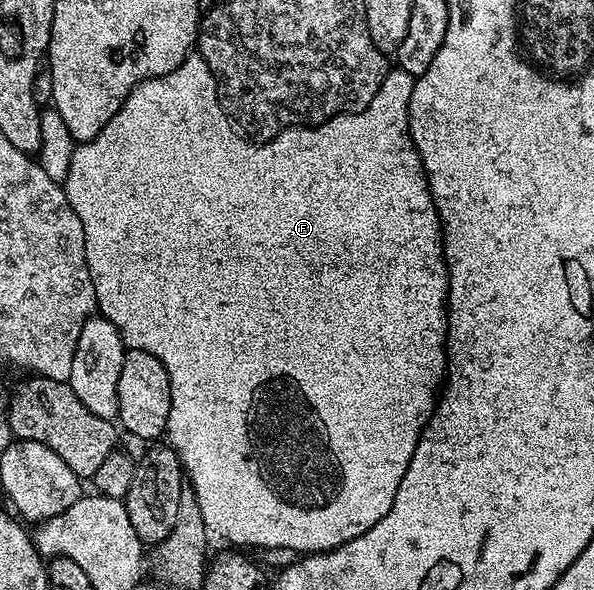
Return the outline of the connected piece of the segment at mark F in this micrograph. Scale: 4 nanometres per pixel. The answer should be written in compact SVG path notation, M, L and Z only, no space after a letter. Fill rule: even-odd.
M191 54L191 55L189 55L189 56L187 56L187 58L186 58L186 60L185 60L185 61L184 61L184 63L183 63L183 64L181 64L181 65L180 65L180 66L176 66L176 70L172 70L172 71L171 71L171 72L169 72L169 73L168 73L168 74L164 74L164 75L163 75L163 76L157 76L157 77L156 77L156 78L152 78L152 79L151 79L151 80L145 80L145 81L144 81L144 82L140 82L140 83L139 83L139 84L137 84L137 86L135 86L135 88L134 88L134 89L132 89L132 90L131 90L131 92L130 92L130 93L129 93L129 94L128 94L128 98L127 98L127 99L126 99L126 101L124 101L124 102L123 102L123 103L122 103L122 105L121 105L121 106L120 106L120 110L116 110L116 114L112 114L112 118L111 118L111 119L110 119L110 121L109 121L109 122L108 122L108 123L106 123L106 125L105 125L105 126L104 126L104 127L102 127L102 129L101 129L101 130L100 130L100 134L96 134L96 138L92 138L92 139L91 139L91 140L83 140L83 141L81 141L81 143L79 143L79 144L78 144L78 145L77 145L77 147L75 147L75 149L74 149L74 153L73 153L73 154L72 154L72 160L71 160L71 165L70 165L70 166L69 166L69 167L68 167L68 174L67 174L67 178L66 178L66 180L65 180L65 181L64 181L64 187L65 187L65 189L66 189L66 197L67 197L67 198L68 198L68 202L69 202L69 203L70 203L70 205L71 205L71 206L72 206L72 210L76 210L76 218L80 218L80 222L81 222L81 223L82 223L82 225L83 225L83 226L84 226L84 254L85 254L85 255L86 255L86 261L87 261L87 262L88 262L88 270L89 270L89 271L90 271L90 277L91 277L91 278L92 278L92 286L93 286L93 287L94 287L94 289L95 289L95 290L96 290L96 298L97 298L97 299L98 299L98 306L97 306L97 311L98 311L98 312L99 312L99 313L101 313L101 315L102 315L102 316L103 316L103 317L104 317L104 318L105 318L105 320L107 320L107 321L108 321L108 322L112 322L112 326L116 326L116 330L117 330L117 331L118 331L118 333L119 333L119 334L120 334L120 338L121 338L121 339L122 339L122 343L123 343L123 345L125 345L125 347L126 347L126 348L127 348L127 349L131 349L131 348L135 348L135 349L136 349L136 350L148 350L148 354L156 354L156 358L160 358L160 362L161 362L161 363L162 363L162 365L163 365L163 366L164 366L164 370L168 370L168 374L169 374L169 375L170 375L170 413L169 413L169 414L168 414L168 422L167 422L167 423L166 423L166 431L165 431L165 435L166 435L166 436L167 436L167 437L169 437L169 436L170 436L170 440L168 440L168 444L169 444L169 447L171 447L171 448L173 448L173 449L174 449L174 451L175 451L175 452L177 452L177 453L178 453L178 458L179 458L179 460L181 460L181 462L182 462L182 467L183 467L183 469L184 469L184 472L185 472L185 475L186 475L186 476L187 476L187 477L188 477L188 484L189 484L189 487L191 487L191 488L193 488L193 490L194 490L194 493L195 493L195 494L196 494L196 502L197 502L197 503L198 503L198 505L199 505L199 506L200 506L200 514L204 514L204 526L205 526L205 527L206 527L206 531L207 531L207 533L210 533L210 534L213 534L213 535L214 535L214 532L215 532L215 534L216 534L216 535L218 535L218 536L219 536L219 538L220 538L220 539L222 539L222 540L227 540L227 542L228 542L228 543L230 543L230 544L227 544L227 545L230 545L230 546L242 546L242 545L238 545L238 544L247 544L247 546L248 546L248 547L250 547L250 548L258 548L258 549L257 549L257 550L265 550L265 549L268 549L268 548L287 548L287 549L288 549L288 550L292 550L292 551L293 551L293 552L294 552L294 553L296 553L296 554L309 554L309 553L312 553L312 552L331 552L331 551L332 551L332 549L334 549L334 548L338 548L338 547L340 547L340 545L341 545L341 544L343 544L343 543L344 543L344 542L352 542L352 538L360 538L360 534L364 534L364 530L372 530L372 526L376 526L376 522L380 522L380 518L384 518L384 514L388 514L388 510L392 510L392 502L393 502L393 501L394 501L394 499L395 499L395 498L396 498L396 490L397 490L397 489L398 489L398 487L399 487L399 486L400 486L400 478L404 478L404 470L408 470L408 462L412 462L412 454L413 454L413 453L414 453L414 451L415 451L415 450L416 450L416 446L417 446L417 445L418 445L418 439L419 439L419 438L420 438L420 434L421 434L421 433L422 433L422 431L423 431L423 430L424 430L424 426L425 426L425 425L426 425L426 424L427 424L427 423L428 423L428 421L430 421L430 415L431 415L431 414L432 414L432 413L434 413L434 409L435 409L435 407L436 407L436 401L437 401L437 399L438 399L438 397L439 397L439 395L440 395L440 389L441 389L441 387L442 387L442 385L443 385L443 383L444 383L444 381L445 381L445 379L446 379L446 349L447 349L447 346L446 346L446 332L447 332L447 326L448 326L448 324L449 324L449 313L448 313L448 312L447 312L447 306L448 306L448 299L449 299L449 276L448 276L448 274L447 274L447 270L446 270L446 263L445 263L445 257L444 257L444 253L443 253L443 250L442 250L442 230L441 230L441 220L440 220L440 218L439 218L439 214L438 214L438 211L437 211L437 210L436 210L436 208L435 208L435 204L434 204L434 199L432 199L432 197L431 197L431 192L430 192L430 187L429 187L429 186L428 186L428 182L427 182L427 181L426 181L426 171L425 171L425 170L424 170L424 166L423 166L423 165L422 165L422 163L421 163L421 162L420 162L420 154L419 154L419 153L418 153L418 151L417 151L417 150L416 150L416 146L415 146L415 145L414 145L414 143L413 143L413 142L412 142L412 138L411 138L411 137L410 137L410 99L411 99L411 98L412 98L412 90L413 90L413 89L414 89L414 81L415 81L415 79L416 79L416 77L414 77L414 76L413 76L413 75L412 75L412 74L408 74L408 73L407 73L407 72L405 72L405 71L404 71L404 69L402 69L402 68L400 68L400 67L397 67L397 66L394 66L394 67L391 67L391 68L390 68L390 69L389 69L389 71L387 71L387 73L386 73L386 77L385 77L385 78L384 78L384 82L383 82L383 83L382 83L382 85L381 85L381 86L380 86L380 90L376 90L376 98L372 98L372 102L368 102L368 106L367 106L367 107L366 107L366 108L365 108L365 109L364 109L364 110L360 110L360 111L359 111L359 112L344 112L344 113L341 113L341 114L339 114L339 115L337 115L337 116L333 116L333 118L331 118L331 120L326 120L326 121L325 121L325 122L323 122L323 123L322 123L322 124L316 124L316 125L313 125L313 126L299 126L299 127L296 127L296 128L288 128L288 129L286 129L286 131L285 131L285 132L280 132L280 133L278 133L278 135L277 135L277 136L272 136L272 137L269 137L269 139L267 139L267 140L266 140L266 141L265 141L265 142L266 142L266 143L267 143L267 144L249 144L249 142L248 142L248 141L246 141L246 140L245 140L245 138L244 138L244 137L242 137L242 136L241 136L241 134L240 134L240 133L238 133L238 132L237 132L237 130L236 130L236 129L234 129L234 128L237 128L237 127L235 127L235 125L234 125L234 124L233 124L233 123L232 123L232 121L231 121L231 119L230 119L230 117L229 117L229 116L227 116L227 115L226 115L226 112L225 112L225 111L224 111L224 110L223 110L223 109L222 109L222 102L221 102L221 100L219 100L219 99L218 99L218 83L217 83L217 82L216 82L216 78L215 78L215 77L214 77L214 75L213 75L213 74L212 74L212 70L211 70L211 69L210 69L210 67L209 67L209 66L208 66L208 62L204 62L204 58L203 58L203 57L202 57L202 55L201 55L201 54Z

